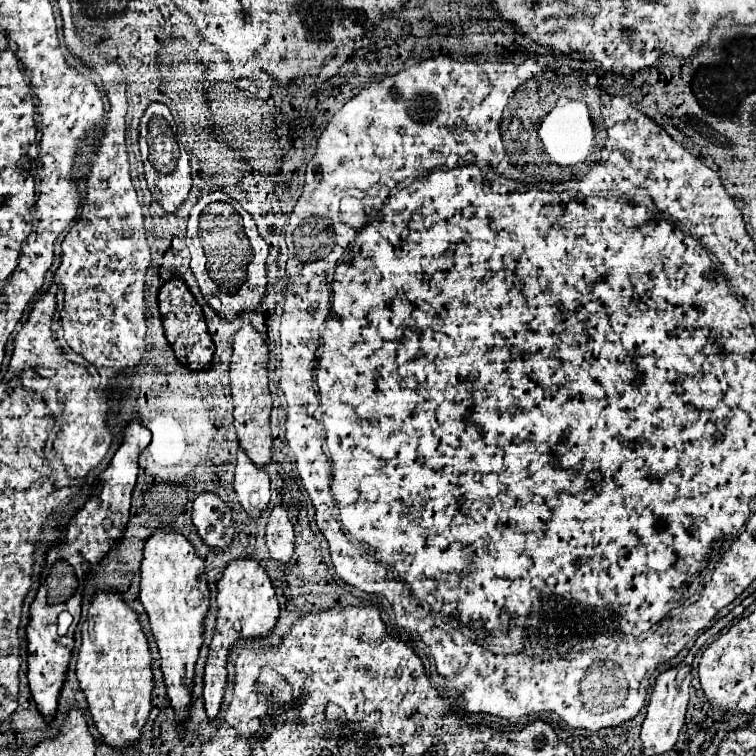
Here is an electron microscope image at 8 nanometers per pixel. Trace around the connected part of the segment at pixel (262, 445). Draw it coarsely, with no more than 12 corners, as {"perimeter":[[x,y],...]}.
{"perimeter":[[254,325],[232,341],[234,427],[252,461],[272,459],[268,345]]}

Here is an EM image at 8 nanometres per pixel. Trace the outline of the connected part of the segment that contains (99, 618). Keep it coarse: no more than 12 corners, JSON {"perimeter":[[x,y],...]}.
{"perimeter":[[98,589],[76,677],[106,743],[134,743],[152,709],[138,613]]}

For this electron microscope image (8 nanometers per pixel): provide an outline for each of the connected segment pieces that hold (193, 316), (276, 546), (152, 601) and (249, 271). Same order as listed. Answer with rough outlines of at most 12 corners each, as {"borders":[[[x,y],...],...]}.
{"borders":[[[180,277],[160,289],[164,335],[178,361],[214,355],[202,307]],[[272,507],[266,525],[270,555],[288,563],[294,527],[288,509]],[[182,533],[146,539],[140,601],[178,723],[210,593]],[[248,211],[188,217],[190,269],[222,317],[256,309],[268,245]]]}

